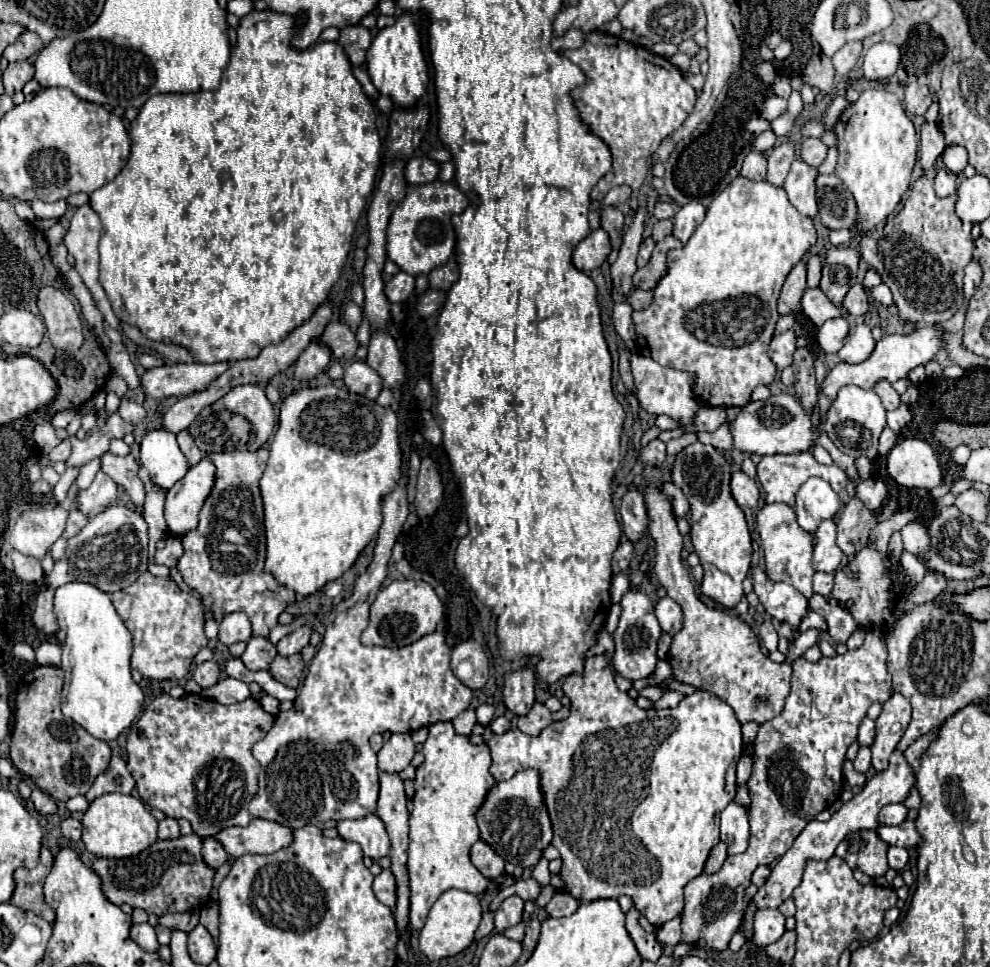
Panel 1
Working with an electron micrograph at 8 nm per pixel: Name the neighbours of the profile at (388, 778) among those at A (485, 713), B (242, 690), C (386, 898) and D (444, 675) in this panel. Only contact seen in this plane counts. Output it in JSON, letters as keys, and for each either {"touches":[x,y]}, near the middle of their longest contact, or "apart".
{"A":"apart","B":"apart","C":{"touches":[396,887]},"D":{"touches":[378,791]}}

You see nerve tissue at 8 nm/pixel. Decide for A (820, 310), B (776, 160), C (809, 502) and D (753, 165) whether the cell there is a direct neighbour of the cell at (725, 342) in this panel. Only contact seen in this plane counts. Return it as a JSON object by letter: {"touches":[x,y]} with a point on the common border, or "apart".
{"A":"apart","B":{"touches":[773,183]},"C":"apart","D":{"touches":[751,179]}}

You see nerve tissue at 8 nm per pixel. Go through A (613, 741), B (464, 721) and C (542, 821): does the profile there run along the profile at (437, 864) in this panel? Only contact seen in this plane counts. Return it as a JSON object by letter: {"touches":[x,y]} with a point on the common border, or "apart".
{"A":{"touches":[491,762]},"B":{"touches":[456,731]},"C":{"touches":[480,807]}}

